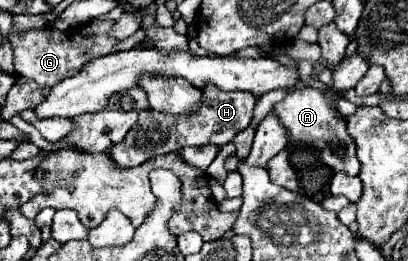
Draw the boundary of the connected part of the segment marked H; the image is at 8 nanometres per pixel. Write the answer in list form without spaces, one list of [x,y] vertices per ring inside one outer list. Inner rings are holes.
[[[203,87],[203,109],[199,109],[195,115],[163,115],[159,111],[139,111],[139,121],[131,131],[127,133],[127,139],[115,147],[109,155],[121,165],[121,167],[137,167],[145,163],[147,159],[153,159],[155,155],[165,155],[171,151],[179,151],[183,147],[201,147],[207,143],[225,145],[233,141],[233,137],[247,129],[253,117],[255,97],[249,91],[219,91],[217,87]]]

